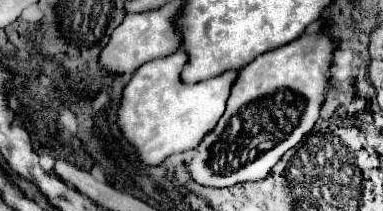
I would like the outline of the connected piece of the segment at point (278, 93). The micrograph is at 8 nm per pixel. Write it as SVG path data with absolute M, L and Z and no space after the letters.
M305 33L291 43L259 55L243 67L223 117L199 143L195 157L187 161L191 177L207 187L231 187L235 183L265 179L273 165L295 147L319 119L335 49L337 39L329 33Z

